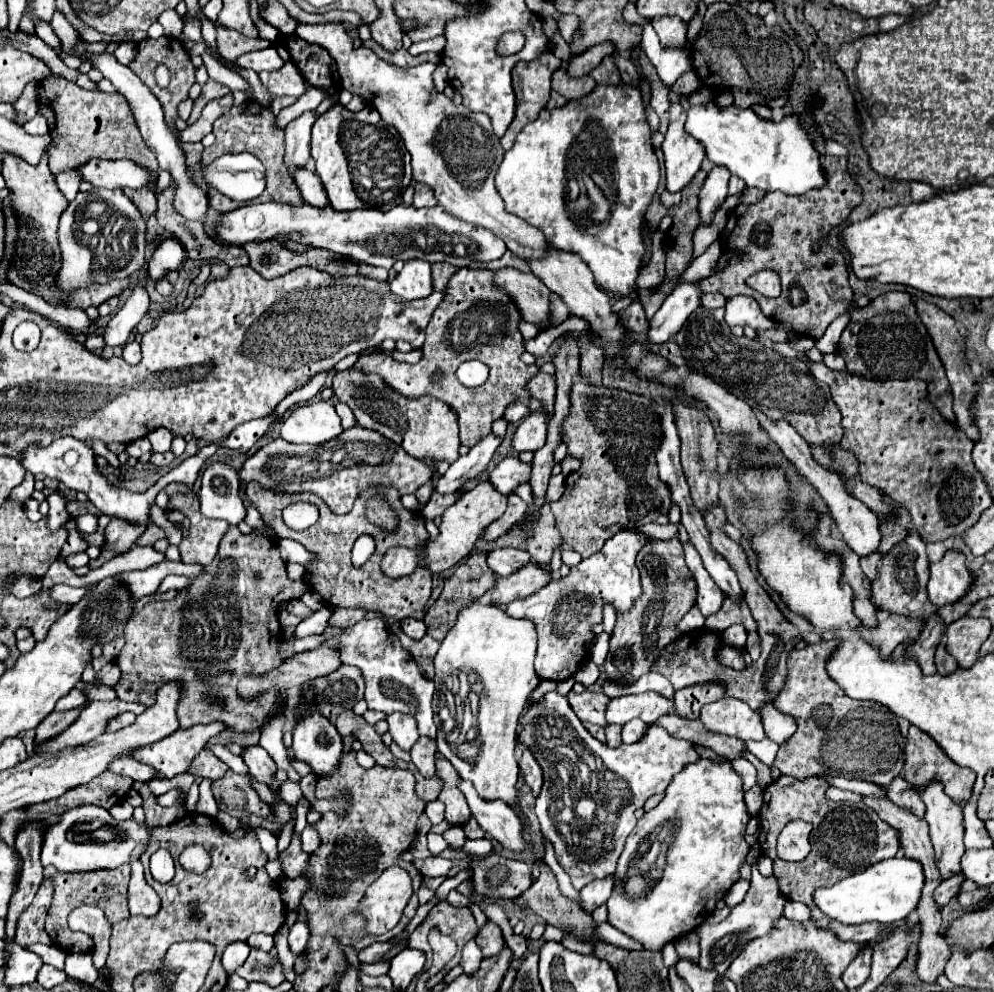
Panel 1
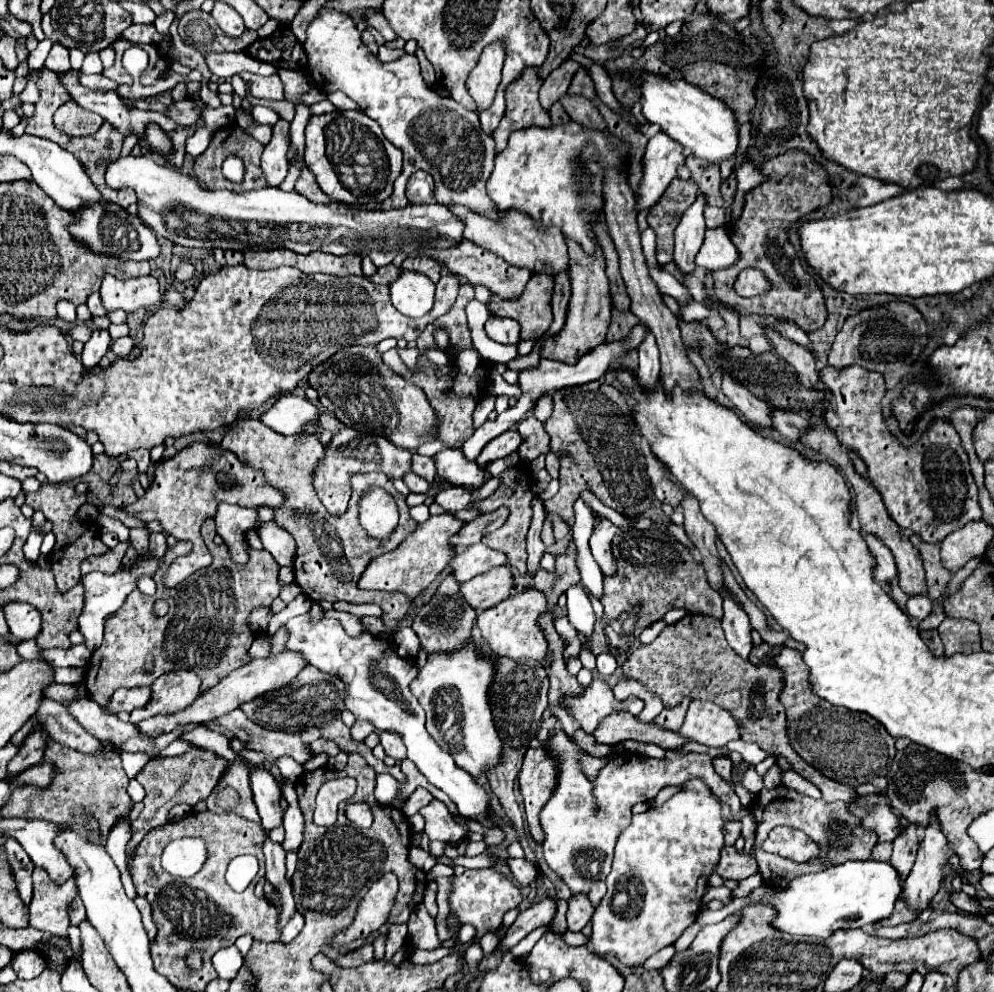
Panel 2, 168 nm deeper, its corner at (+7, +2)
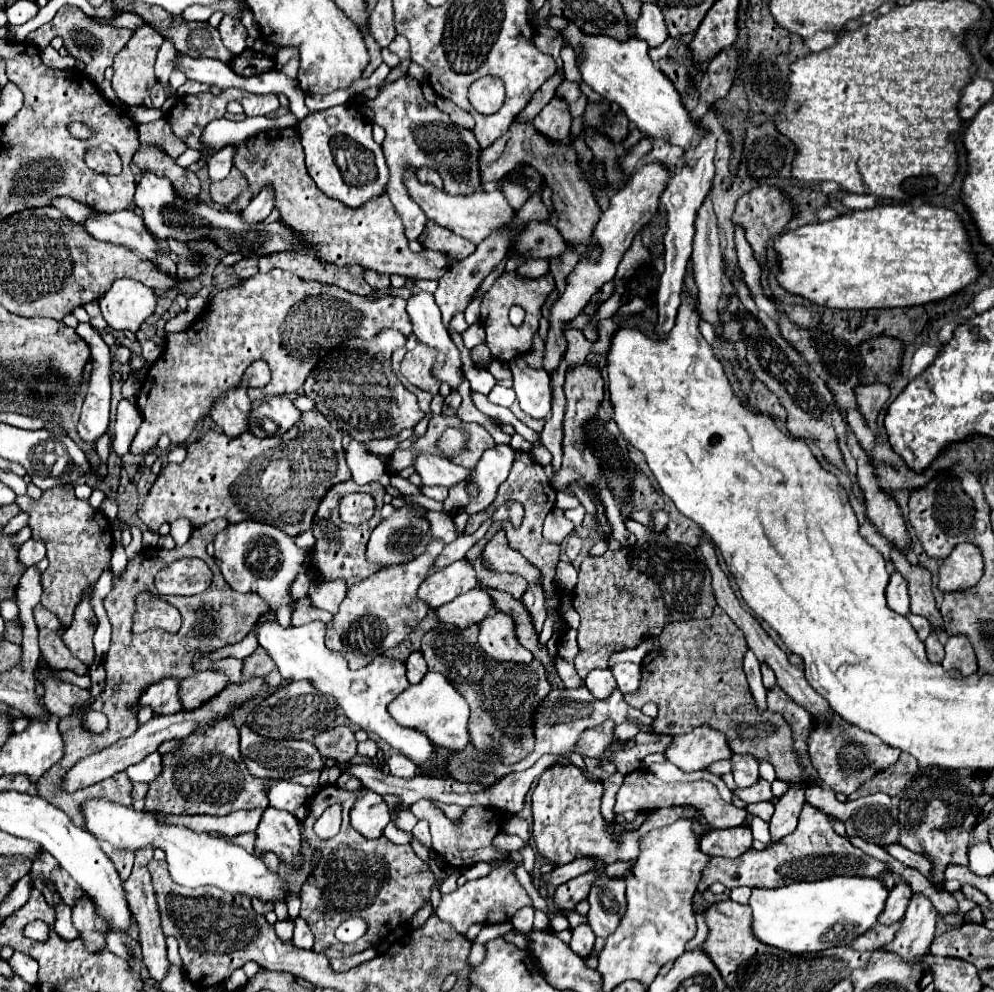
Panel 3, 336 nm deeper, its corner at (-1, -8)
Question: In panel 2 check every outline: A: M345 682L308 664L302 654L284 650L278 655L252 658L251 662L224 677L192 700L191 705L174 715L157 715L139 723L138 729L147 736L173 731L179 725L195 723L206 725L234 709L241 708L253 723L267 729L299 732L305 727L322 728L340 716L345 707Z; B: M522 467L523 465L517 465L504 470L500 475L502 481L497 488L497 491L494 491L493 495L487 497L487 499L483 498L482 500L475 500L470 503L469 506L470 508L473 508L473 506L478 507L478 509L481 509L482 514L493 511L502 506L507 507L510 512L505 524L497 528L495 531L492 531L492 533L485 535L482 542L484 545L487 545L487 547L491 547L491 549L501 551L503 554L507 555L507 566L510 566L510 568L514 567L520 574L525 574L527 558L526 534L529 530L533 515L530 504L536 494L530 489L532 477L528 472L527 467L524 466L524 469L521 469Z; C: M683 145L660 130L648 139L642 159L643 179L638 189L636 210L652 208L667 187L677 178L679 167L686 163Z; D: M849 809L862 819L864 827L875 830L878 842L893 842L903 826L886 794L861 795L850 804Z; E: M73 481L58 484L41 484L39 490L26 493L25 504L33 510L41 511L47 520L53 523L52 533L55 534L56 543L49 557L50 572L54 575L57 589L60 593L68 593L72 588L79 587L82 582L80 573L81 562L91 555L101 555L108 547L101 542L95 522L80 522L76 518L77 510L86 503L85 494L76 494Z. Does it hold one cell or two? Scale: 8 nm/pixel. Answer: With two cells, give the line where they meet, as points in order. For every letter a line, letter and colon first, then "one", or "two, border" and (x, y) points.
A: two, border (307, 663), (281, 689), (260, 694), (256, 698), (245, 702), (241, 707)
B: one
C: one
D: one
E: one

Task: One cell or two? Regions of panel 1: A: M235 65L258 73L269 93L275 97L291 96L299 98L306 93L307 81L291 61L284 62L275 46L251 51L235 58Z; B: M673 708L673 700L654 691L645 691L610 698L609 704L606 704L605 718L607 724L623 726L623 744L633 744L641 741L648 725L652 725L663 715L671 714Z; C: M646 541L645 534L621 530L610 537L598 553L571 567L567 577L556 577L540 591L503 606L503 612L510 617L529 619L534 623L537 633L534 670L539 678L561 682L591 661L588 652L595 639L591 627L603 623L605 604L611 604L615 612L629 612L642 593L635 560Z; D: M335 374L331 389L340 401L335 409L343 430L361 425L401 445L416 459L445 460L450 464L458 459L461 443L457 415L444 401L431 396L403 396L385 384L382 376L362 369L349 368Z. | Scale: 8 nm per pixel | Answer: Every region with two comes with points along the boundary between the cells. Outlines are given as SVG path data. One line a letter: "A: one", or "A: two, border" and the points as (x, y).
A: two, border (285, 63), (276, 70), (262, 70), (258, 74)
B: two, border (648, 724), (635, 717), (622, 725)
C: one
D: two, border (340, 402), (350, 409), (356, 424)

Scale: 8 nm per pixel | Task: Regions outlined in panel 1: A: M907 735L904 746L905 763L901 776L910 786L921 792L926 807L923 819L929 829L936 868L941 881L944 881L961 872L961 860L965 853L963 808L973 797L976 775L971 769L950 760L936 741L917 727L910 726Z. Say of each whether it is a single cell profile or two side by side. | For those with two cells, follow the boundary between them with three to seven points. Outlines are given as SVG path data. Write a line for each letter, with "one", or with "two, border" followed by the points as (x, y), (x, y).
A: two, border (922, 792), (933, 780), (936, 780), (943, 787), (943, 790), (963, 807)

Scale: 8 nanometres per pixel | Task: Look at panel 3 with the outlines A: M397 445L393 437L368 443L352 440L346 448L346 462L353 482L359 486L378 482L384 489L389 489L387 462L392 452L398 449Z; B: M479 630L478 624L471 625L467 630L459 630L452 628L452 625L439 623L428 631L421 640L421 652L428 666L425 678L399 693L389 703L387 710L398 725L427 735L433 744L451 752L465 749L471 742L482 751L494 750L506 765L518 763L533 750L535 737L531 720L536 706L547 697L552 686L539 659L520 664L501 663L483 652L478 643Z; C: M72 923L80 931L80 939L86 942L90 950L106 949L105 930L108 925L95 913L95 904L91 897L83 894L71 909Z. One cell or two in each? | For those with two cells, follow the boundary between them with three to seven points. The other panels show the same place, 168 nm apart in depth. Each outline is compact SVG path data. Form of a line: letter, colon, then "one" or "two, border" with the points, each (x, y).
A: two, border (367, 443), (367, 447), (379, 453), (386, 463)
B: two, border (428, 672), (440, 672), (454, 686), (468, 705), (469, 716), (466, 728), (469, 741)
C: one

